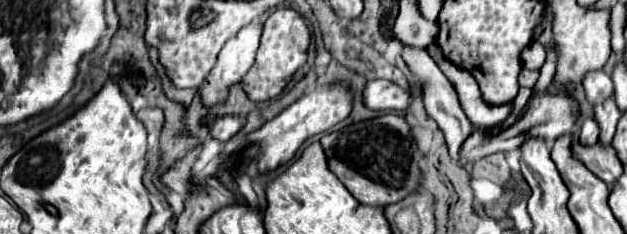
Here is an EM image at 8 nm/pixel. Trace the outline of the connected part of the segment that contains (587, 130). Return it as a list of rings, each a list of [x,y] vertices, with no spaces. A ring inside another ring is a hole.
[[[588,116],[582,124],[582,144],[594,144],[598,140],[598,134],[600,134],[600,128],[596,118]]]

